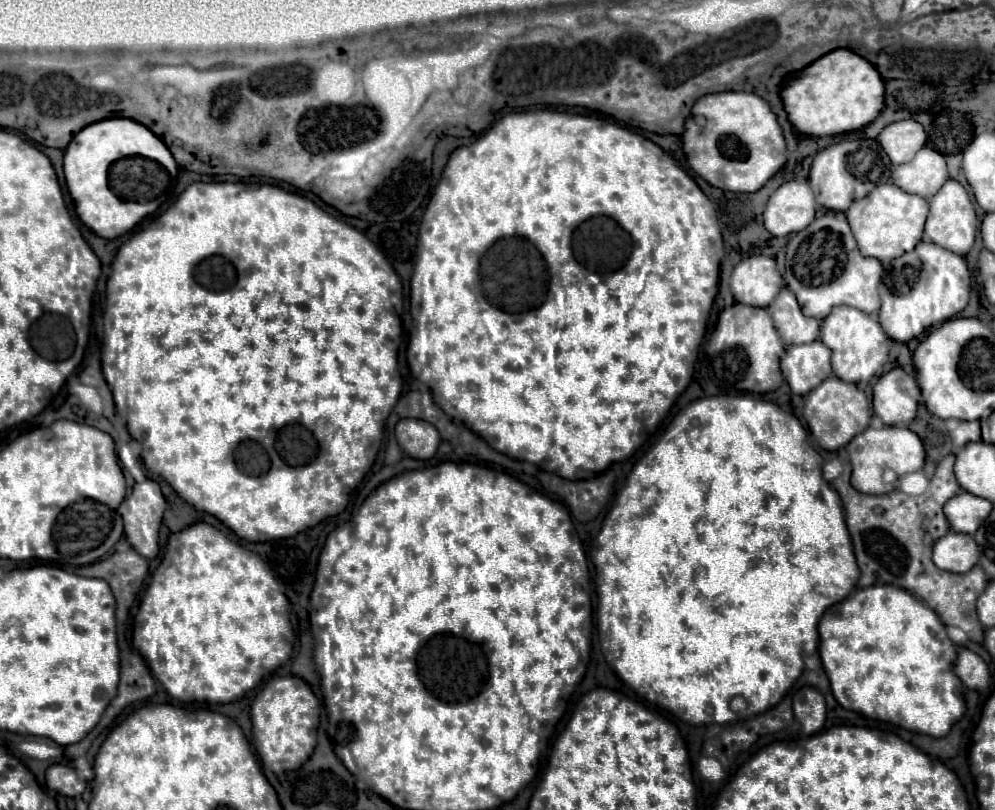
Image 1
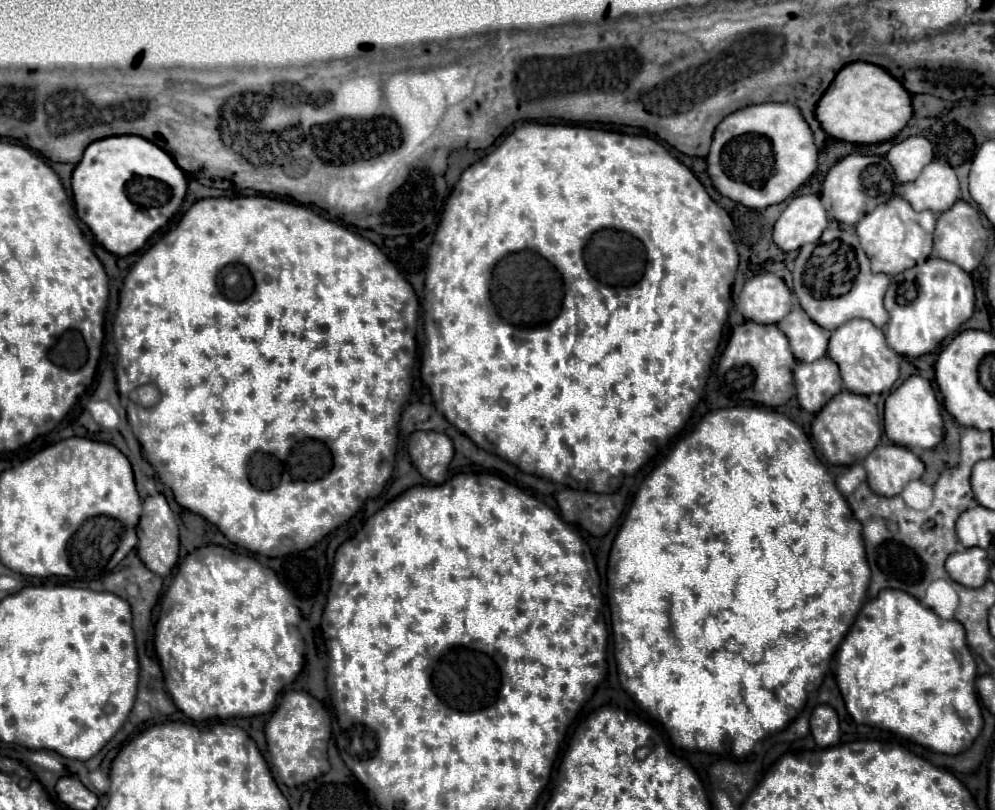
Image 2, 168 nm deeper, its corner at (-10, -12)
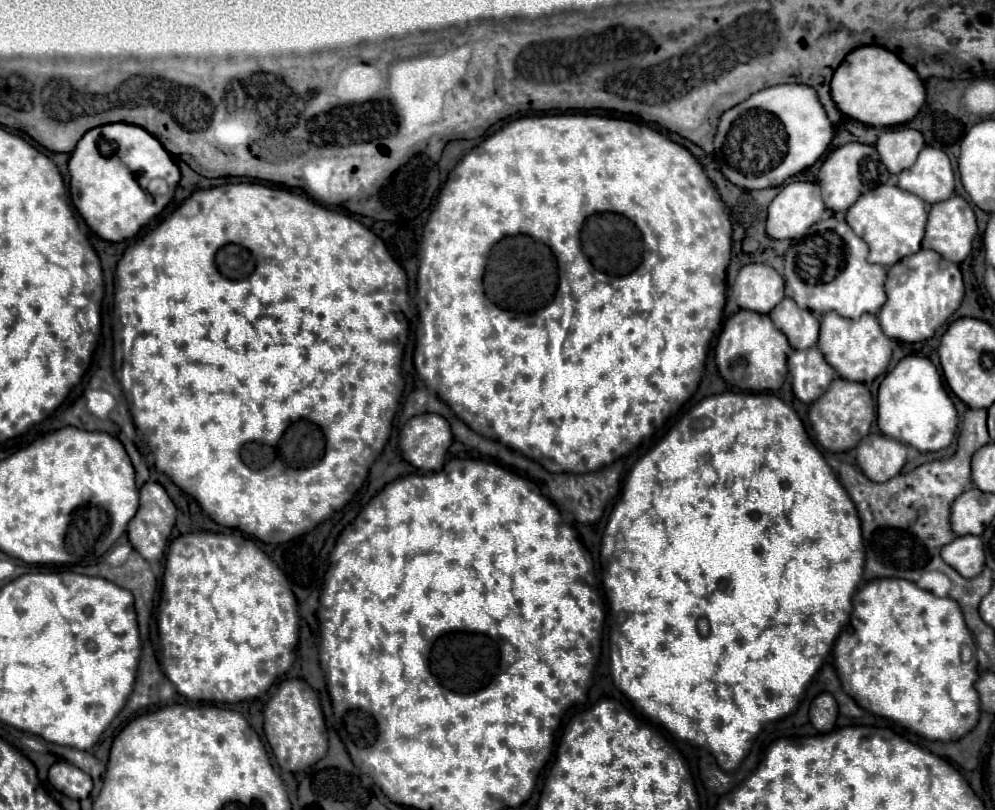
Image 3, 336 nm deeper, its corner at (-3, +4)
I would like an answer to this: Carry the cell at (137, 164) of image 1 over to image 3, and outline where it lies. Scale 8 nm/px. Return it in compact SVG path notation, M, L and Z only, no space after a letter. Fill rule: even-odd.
M106 124L88 130L78 142L68 162L72 202L102 240L122 242L138 234L154 216L158 216L174 196L180 170L162 144L144 128L134 124ZM104 138L116 146L116 154L104 158L96 142Z

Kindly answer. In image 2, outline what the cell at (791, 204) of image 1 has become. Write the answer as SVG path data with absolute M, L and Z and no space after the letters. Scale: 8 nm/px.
M795 196L773 226L773 242L783 252L799 250L803 244L819 240L827 222L827 212L819 196Z

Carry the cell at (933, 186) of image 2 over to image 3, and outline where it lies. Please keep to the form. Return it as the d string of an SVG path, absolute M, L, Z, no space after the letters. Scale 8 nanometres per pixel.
M926 145L916 164L898 176L898 186L920 196L928 204L948 200L954 194L952 164L942 148Z

